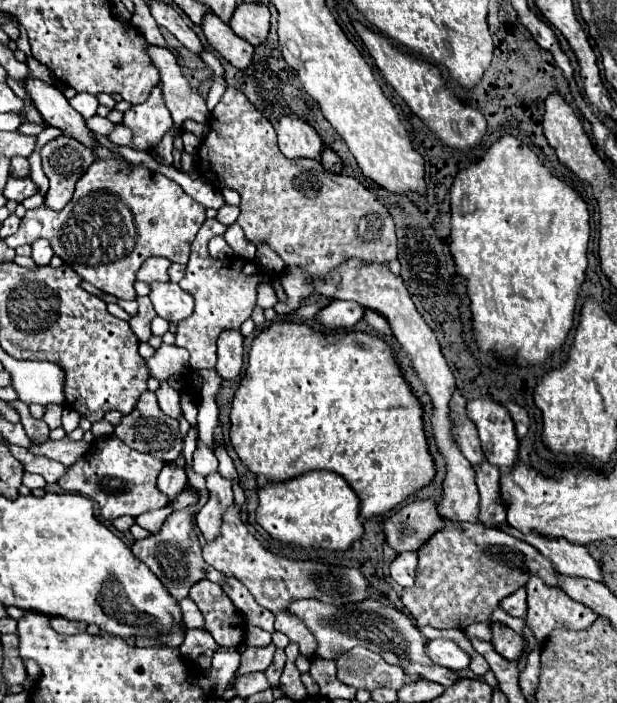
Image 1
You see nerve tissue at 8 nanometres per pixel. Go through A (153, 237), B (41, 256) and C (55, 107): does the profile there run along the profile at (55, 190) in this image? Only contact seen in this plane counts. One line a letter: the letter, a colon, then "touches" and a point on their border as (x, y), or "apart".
A: touches (73, 190)
B: apart
C: touches (79, 141)

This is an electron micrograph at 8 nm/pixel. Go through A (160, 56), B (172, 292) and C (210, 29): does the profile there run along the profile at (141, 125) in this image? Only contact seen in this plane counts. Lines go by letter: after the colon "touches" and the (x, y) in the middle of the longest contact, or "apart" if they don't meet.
A: touches (166, 104)
B: apart
C: apart

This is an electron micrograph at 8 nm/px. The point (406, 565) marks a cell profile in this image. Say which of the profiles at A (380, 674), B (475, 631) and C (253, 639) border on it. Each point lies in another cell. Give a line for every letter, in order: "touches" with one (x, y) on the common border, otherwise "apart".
A: apart
B: apart
C: apart

